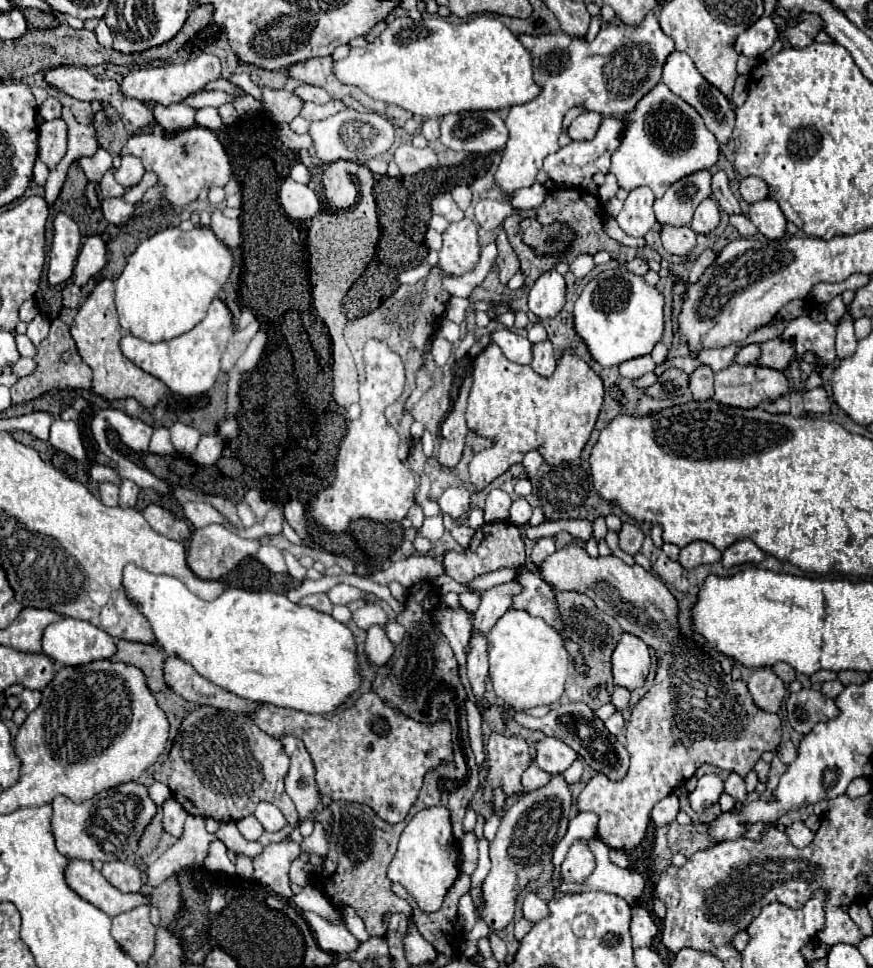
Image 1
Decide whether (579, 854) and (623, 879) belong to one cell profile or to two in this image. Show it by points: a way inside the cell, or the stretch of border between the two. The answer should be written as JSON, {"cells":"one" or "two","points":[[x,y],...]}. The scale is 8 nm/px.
{"cells":"two","points":[[562,879],[565,882],[580,884],[586,882],[593,873],[593,870],[595,870],[596,860],[586,841]]}

